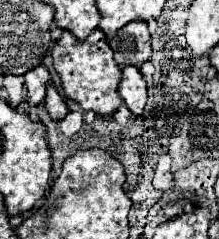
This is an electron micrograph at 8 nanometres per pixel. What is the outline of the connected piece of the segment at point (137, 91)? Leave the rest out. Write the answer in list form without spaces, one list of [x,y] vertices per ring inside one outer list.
[[[123,67],[121,71],[121,83],[119,83],[119,95],[125,101],[125,105],[129,107],[129,111],[133,115],[143,115],[143,107],[145,107],[145,79],[141,75],[141,71],[137,67]]]

